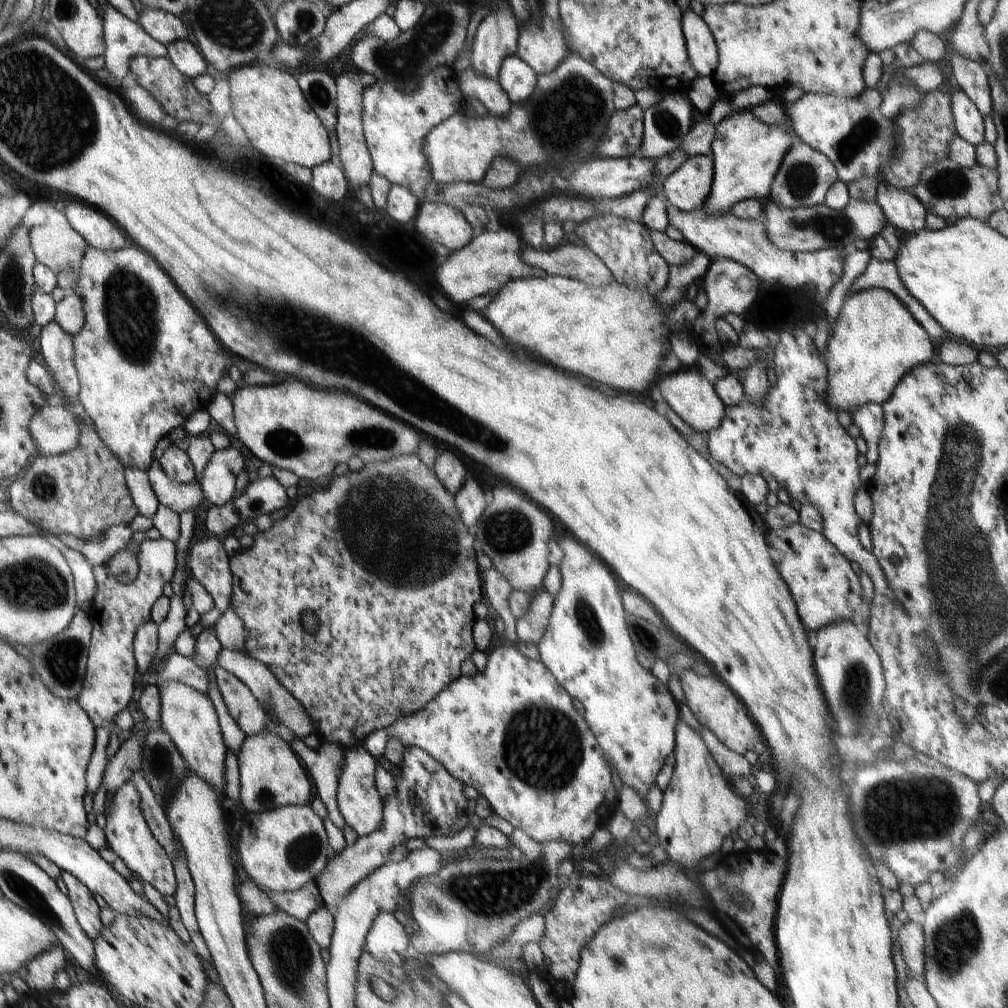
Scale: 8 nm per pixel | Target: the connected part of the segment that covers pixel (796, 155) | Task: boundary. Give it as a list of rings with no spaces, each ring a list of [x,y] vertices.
[[[798,139],[790,145],[782,157],[771,184],[768,199],[778,207],[791,209],[824,205],[828,189],[838,180],[833,162],[824,153],[814,150]]]

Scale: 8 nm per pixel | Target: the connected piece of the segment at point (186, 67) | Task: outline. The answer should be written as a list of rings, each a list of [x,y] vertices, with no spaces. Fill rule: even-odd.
[[[188,39],[174,41],[167,46],[167,49],[168,58],[184,76],[194,80],[197,76],[207,74],[208,66],[205,58]]]

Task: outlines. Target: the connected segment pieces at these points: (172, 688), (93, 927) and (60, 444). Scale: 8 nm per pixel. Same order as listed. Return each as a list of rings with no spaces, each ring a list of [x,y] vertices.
[[[164,681],[159,684],[161,698],[160,726],[182,755],[185,764],[200,778],[211,784],[219,795],[225,796],[226,782],[224,778],[227,746],[223,741],[219,718],[214,705],[207,694],[202,694],[191,686],[178,681]]]
[[[62,871],[61,877],[67,886],[67,897],[72,903],[76,920],[84,934],[94,942],[104,928],[100,921],[101,908],[98,907],[94,895],[88,890],[88,887],[84,886],[73,874]]]
[[[62,405],[57,407],[44,406],[38,409],[27,426],[30,438],[32,442],[35,442],[37,448],[36,454],[56,456],[76,448],[79,441],[79,430],[81,429],[80,418],[83,417],[84,415],[78,408],[69,412]]]

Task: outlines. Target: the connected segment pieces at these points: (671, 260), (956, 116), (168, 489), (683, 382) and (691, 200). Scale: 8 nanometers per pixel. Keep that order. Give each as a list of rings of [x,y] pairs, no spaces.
[[[651,231],[650,234],[655,249],[669,265],[681,267],[687,265],[696,255],[698,249],[688,241],[675,241],[662,231]]]
[[[962,90],[951,94],[951,111],[958,135],[975,147],[985,142],[983,114]]]
[[[158,453],[152,456],[151,467],[147,475],[160,505],[171,508],[178,514],[187,510],[197,510],[203,499],[200,484],[184,484],[165,475],[159,464]]]
[[[681,368],[675,373],[661,376],[656,382],[663,399],[686,424],[689,424],[695,431],[708,432],[716,430],[725,413],[725,406],[721,398],[718,398],[713,384],[710,384],[704,373],[698,373],[690,369]]]
[[[692,155],[665,178],[661,189],[678,210],[693,211],[700,209],[709,197],[712,179],[712,158]]]

